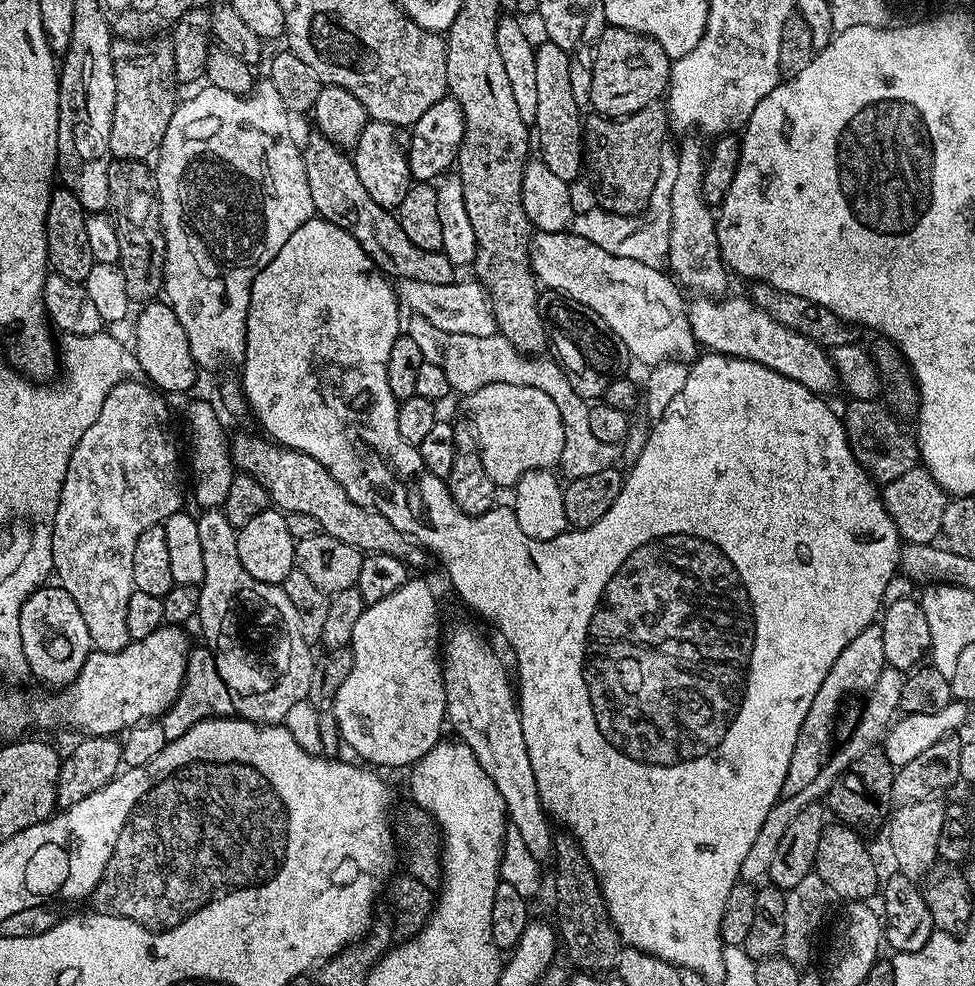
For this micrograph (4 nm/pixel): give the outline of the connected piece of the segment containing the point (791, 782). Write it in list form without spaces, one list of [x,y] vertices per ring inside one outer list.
[[[879,623],[866,626],[866,630],[858,633],[847,644],[846,650],[838,654],[834,666],[830,666],[830,674],[822,678],[822,686],[818,686],[818,694],[814,694],[814,702],[810,702],[810,711],[806,713],[798,730],[798,742],[794,742],[794,754],[790,757],[790,770],[786,770],[784,796],[799,794],[801,790],[806,790],[806,786],[810,786],[810,781],[816,777],[818,770],[822,770],[824,761],[833,751],[832,735],[836,732],[836,715],[840,712],[840,703],[851,692],[871,692],[876,687],[878,678],[882,678],[886,665],[883,630]]]

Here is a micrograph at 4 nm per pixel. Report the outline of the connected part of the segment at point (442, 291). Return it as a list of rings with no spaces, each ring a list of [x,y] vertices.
[[[472,278],[459,280],[451,284],[439,284],[401,279],[394,289],[401,305],[411,315],[426,318],[426,322],[438,326],[438,330],[446,330],[450,334],[474,334],[478,337],[497,335],[492,303],[488,300],[488,292],[483,284]]]

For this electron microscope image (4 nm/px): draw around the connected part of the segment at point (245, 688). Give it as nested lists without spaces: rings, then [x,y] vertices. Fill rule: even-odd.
[[[204,510],[196,516],[198,535],[202,541],[202,566],[204,581],[198,585],[200,601],[196,607],[200,628],[204,631],[203,643],[214,654],[218,674],[230,690],[232,711],[239,719],[249,720],[252,724],[279,725],[286,718],[290,706],[307,699],[310,690],[310,678],[314,665],[313,649],[298,631],[298,614],[286,598],[283,587],[279,584],[258,582],[242,566],[238,558],[237,529],[220,510]]]

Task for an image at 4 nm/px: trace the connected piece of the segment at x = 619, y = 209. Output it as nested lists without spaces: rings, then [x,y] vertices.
[[[657,102],[642,106],[629,116],[613,118],[592,114],[583,121],[584,125],[584,159],[586,161],[586,172],[596,179],[595,203],[603,208],[605,212],[622,214],[623,216],[635,216],[644,211],[648,205],[650,194],[654,190],[654,182],[658,182],[662,171],[662,159],[660,151],[664,148],[664,135],[670,132],[670,121],[667,107]]]

